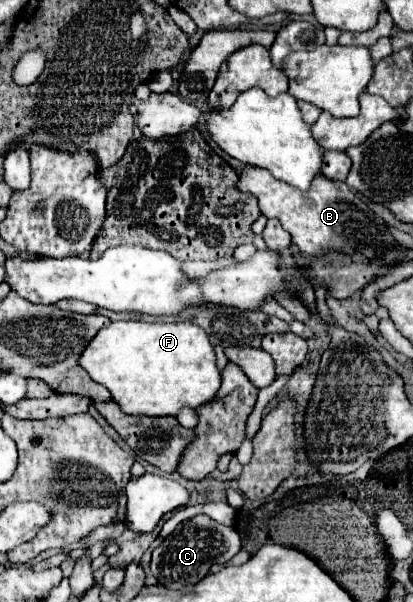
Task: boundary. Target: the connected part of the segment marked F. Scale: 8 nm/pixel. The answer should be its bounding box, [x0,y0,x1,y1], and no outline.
[78,322,220,416]

